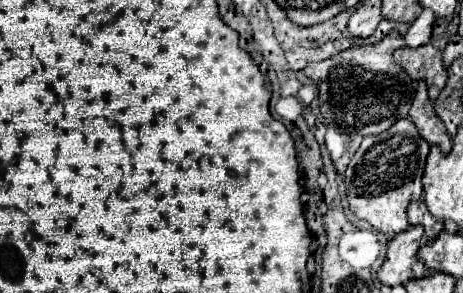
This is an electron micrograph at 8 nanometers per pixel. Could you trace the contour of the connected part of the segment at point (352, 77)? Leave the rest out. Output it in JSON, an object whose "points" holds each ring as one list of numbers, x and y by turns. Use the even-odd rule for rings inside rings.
{"points":[[392,32,374,46,350,48,304,68,304,74,318,86,320,112,330,128,348,136,374,136,408,116,410,102,414,98,414,82,392,60,392,52,402,46,402,36]]}

